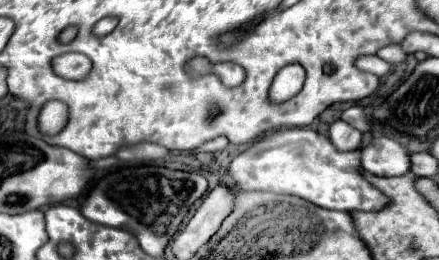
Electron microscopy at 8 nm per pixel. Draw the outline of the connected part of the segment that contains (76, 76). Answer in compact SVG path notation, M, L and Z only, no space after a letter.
M64 54L54 58L52 68L58 76L70 80L82 80L90 72L90 60L84 54Z

